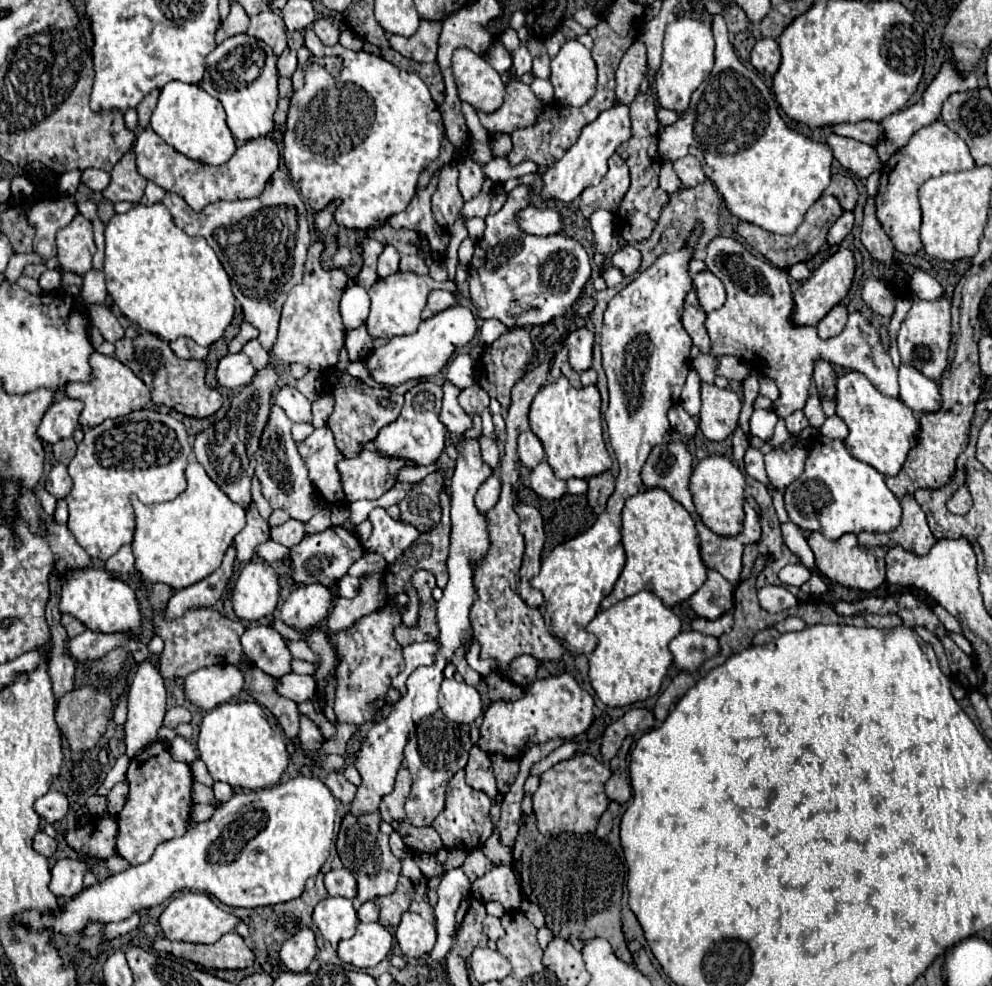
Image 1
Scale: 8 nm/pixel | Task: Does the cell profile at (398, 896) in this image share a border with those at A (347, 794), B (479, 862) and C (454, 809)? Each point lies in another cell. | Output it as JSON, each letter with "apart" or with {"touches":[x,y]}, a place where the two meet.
{"A":"apart","B":"apart","C":"apart"}

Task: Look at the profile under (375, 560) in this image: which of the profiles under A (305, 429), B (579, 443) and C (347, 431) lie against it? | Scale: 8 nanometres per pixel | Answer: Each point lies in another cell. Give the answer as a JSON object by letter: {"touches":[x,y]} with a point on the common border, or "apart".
{"A":"apart","B":"apart","C":"apart"}

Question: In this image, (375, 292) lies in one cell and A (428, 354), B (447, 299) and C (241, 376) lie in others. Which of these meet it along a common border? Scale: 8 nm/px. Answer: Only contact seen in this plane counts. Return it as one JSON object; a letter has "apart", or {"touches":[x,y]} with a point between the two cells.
{"A":{"touches":[407,334]},"B":{"touches":[427,297]},"C":"apart"}

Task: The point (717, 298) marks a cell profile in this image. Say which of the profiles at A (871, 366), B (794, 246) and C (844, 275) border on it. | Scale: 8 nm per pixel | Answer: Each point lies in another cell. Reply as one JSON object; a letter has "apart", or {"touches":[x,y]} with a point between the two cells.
{"A":{"touches":[723,286]},"B":"apart","C":"apart"}

